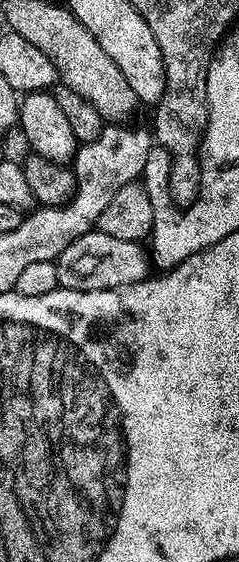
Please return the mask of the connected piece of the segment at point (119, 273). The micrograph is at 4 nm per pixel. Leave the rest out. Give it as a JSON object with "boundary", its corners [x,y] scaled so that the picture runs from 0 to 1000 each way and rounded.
{"boundary":[[[389,407],[276,436],[247,461],[230,463],[247,509],[314,518],[456,518],[590,504],[628,489],[628,464],[594,441],[586,432],[494,429],[494,422],[444,422],[444,415]]]}

